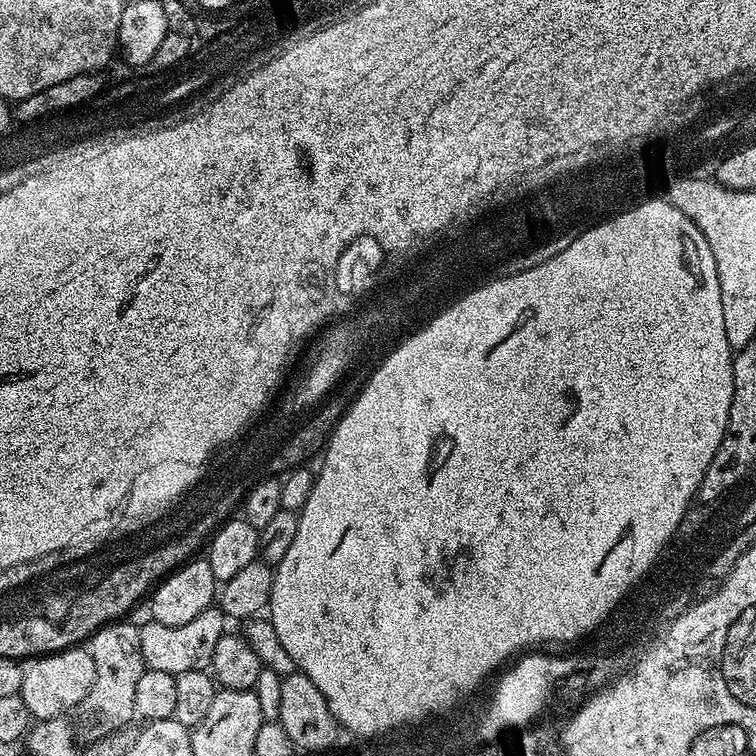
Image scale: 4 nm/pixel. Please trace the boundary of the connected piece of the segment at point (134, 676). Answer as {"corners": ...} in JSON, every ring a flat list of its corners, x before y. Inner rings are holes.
{"corners":[[128,622,106,624,86,641,90,658,94,658,94,686,86,690,86,698,74,709,74,732,81,741,106,738,114,730,129,727,136,716,134,690,146,669,140,649,140,629,135,623,124,623]]}

